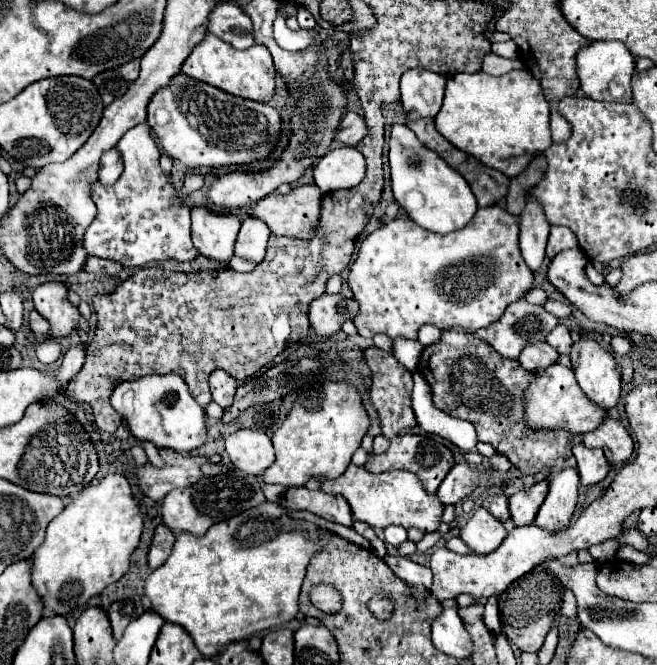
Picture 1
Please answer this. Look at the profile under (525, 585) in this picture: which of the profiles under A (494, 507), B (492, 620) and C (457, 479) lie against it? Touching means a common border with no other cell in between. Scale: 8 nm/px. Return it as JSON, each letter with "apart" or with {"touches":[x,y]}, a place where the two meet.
{"A":"apart","B":{"touches":[499,613]},"C":"apart"}

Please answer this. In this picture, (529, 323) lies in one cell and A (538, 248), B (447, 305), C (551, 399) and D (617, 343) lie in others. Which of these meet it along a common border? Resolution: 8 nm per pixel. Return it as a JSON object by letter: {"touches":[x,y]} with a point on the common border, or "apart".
{"A":"apart","B":{"touches":[500,317]},"C":"apart","D":"apart"}

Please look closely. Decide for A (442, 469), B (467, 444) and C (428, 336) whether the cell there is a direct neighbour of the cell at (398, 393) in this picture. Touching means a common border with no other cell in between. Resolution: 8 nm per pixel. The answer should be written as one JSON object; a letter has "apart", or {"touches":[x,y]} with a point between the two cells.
{"A":{"touches":[399,434]},"B":{"touches":[410,399]},"C":"apart"}

